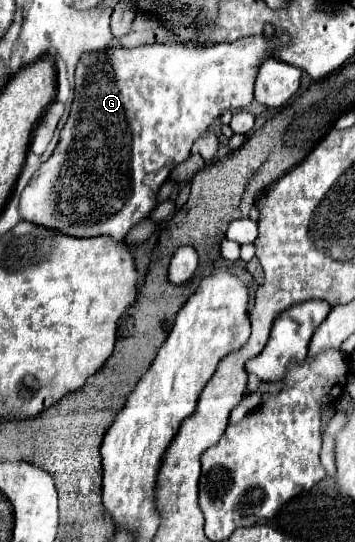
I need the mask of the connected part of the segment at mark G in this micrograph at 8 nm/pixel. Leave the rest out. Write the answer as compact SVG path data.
M287 35L273 37L271 41L267 41L265 37L243 37L239 41L219 43L215 47L189 47L189 45L165 45L165 43L157 43L157 45L141 45L141 47L135 47L135 49L107 47L103 51L85 53L79 59L79 65L77 65L75 97L73 97L69 119L67 119L65 127L61 129L59 143L57 143L53 155L35 171L35 175L31 177L31 181L27 183L27 187L21 193L21 199L19 199L19 215L21 215L21 219L29 221L33 225L55 229L55 231L59 231L63 235L71 235L71 237L99 237L99 235L107 235L113 241L123 241L125 235L129 233L129 229L133 225L137 225L139 221L143 221L145 217L149 217L149 211L153 211L157 207L157 194L160 187L168 180L171 169L177 163L181 163L181 161L185 161L189 157L193 141L207 127L211 127L211 123L223 111L227 111L227 109L239 111L239 109L245 109L253 101L253 83L255 83L255 73L257 73L257 65L261 61L261 57L265 53L271 55L273 49L277 45L283 45L283 43L289 43Z

